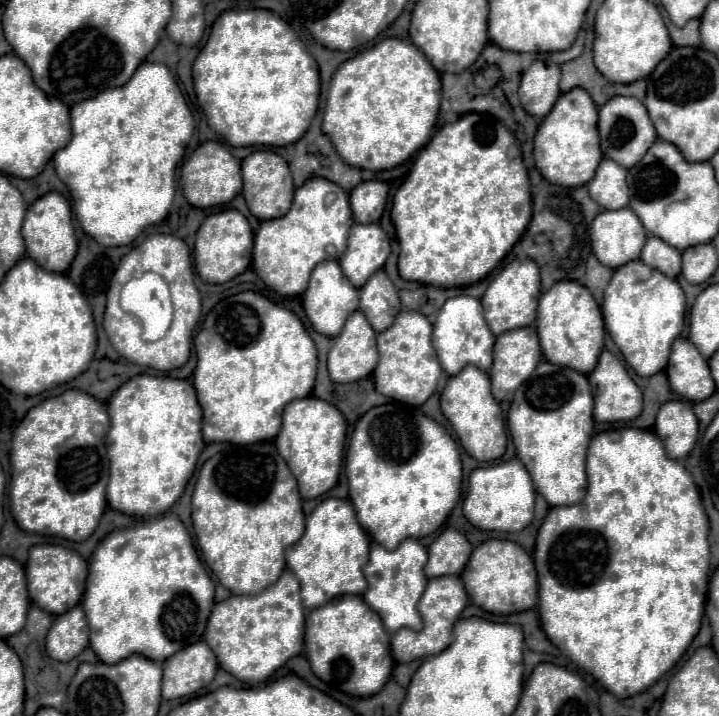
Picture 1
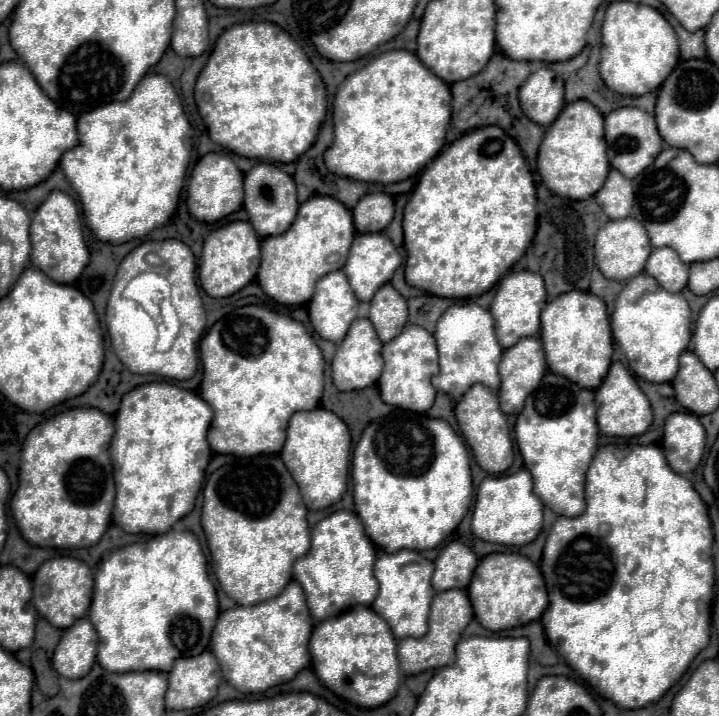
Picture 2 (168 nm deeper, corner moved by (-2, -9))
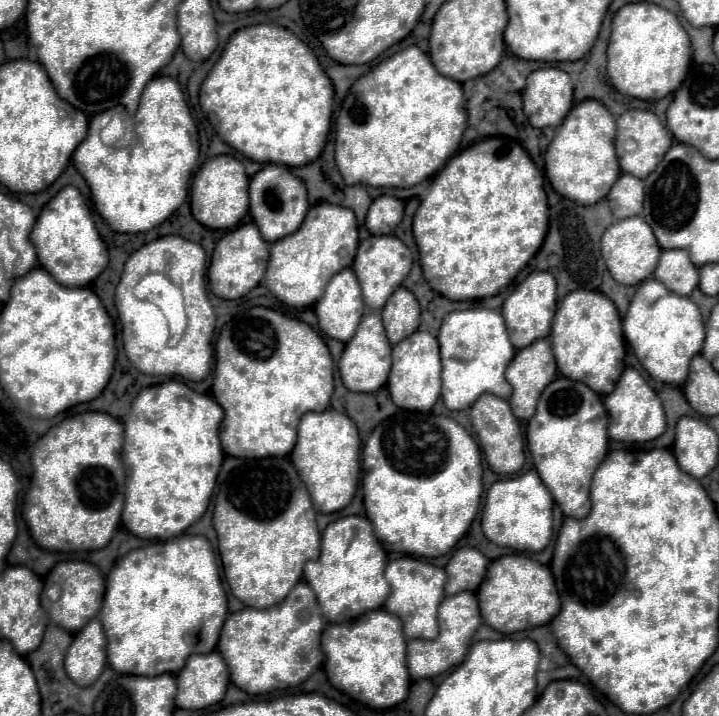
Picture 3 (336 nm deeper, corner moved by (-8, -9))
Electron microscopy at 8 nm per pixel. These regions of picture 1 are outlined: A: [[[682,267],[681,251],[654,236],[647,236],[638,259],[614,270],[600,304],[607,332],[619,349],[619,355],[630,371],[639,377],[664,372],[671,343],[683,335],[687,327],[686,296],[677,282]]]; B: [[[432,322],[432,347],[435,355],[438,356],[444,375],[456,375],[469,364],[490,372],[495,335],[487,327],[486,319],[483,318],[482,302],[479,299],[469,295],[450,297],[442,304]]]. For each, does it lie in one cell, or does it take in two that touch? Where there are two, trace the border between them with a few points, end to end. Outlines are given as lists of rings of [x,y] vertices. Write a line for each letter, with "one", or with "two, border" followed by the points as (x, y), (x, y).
A: two, border (639, 257), (645, 264), (677, 279)
B: one

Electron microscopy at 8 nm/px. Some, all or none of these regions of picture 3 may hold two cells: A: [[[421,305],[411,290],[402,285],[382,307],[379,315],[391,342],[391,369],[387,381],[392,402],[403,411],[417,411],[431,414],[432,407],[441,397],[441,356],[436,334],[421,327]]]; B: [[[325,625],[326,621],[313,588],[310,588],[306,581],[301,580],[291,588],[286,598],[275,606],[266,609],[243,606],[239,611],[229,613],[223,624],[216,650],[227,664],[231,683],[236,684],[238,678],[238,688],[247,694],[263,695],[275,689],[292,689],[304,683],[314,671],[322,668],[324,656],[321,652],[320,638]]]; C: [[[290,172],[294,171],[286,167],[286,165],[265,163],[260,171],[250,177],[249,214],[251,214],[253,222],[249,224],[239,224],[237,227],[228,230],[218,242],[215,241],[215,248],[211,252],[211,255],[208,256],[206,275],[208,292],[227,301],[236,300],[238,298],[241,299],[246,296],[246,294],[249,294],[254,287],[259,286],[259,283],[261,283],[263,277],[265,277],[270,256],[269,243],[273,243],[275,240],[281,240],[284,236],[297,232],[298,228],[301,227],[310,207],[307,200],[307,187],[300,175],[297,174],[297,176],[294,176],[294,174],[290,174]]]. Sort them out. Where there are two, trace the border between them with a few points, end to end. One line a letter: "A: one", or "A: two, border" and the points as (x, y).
A: two, border (420, 327), (406, 337), (393, 345)
B: one
C: two, border (252, 222), (258, 228), (260, 235), (268, 243)

